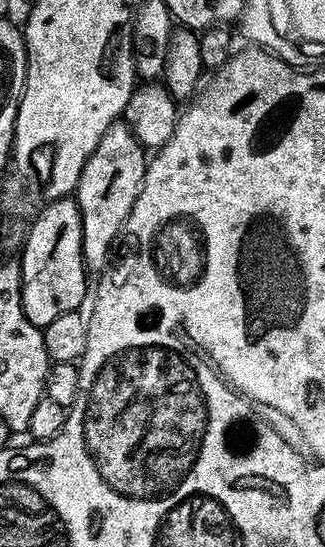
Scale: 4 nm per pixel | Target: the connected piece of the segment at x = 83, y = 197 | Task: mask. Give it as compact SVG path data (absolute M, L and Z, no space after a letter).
M123 119L115 121L109 131L105 131L101 143L97 143L93 155L89 155L73 194L74 200L79 202L83 262L87 264L88 270L103 271L108 268L113 257L113 246L120 240L123 224L133 211L133 203L137 203L137 195L147 174L148 160L143 144L135 138Z

